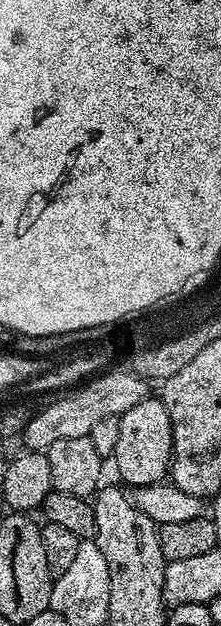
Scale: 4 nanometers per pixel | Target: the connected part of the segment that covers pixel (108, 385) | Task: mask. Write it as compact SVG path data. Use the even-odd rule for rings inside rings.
M117 369L104 370L88 378L82 385L60 394L60 399L53 400L48 407L38 408L34 423L28 431L28 442L36 446L38 451L46 452L53 445L53 441L65 441L65 437L88 437L93 425L97 425L101 417L124 415L126 411L133 409L133 405L149 398L148 380L142 379L130 369L115 370Z

